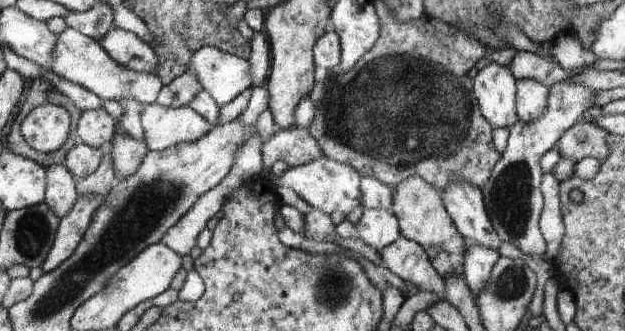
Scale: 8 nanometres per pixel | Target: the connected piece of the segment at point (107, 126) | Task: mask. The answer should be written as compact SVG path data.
M101 108L82 112L76 132L83 144L104 149L115 136L115 129L116 121Z

